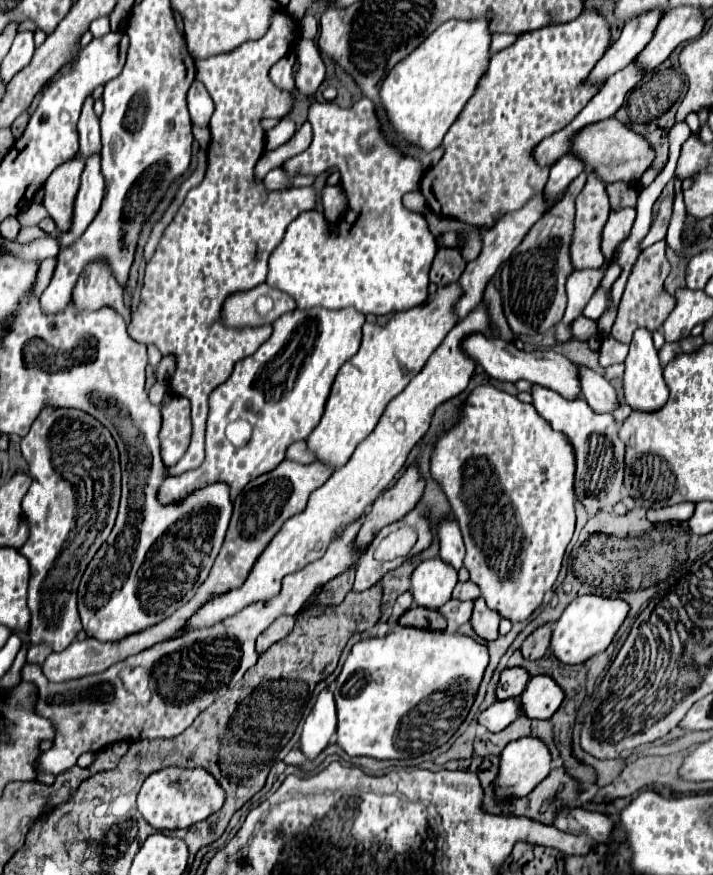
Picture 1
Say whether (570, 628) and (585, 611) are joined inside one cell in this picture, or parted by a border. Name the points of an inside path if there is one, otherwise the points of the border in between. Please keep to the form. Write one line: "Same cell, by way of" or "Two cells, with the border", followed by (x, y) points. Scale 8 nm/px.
Same cell, by way of (577, 620)

